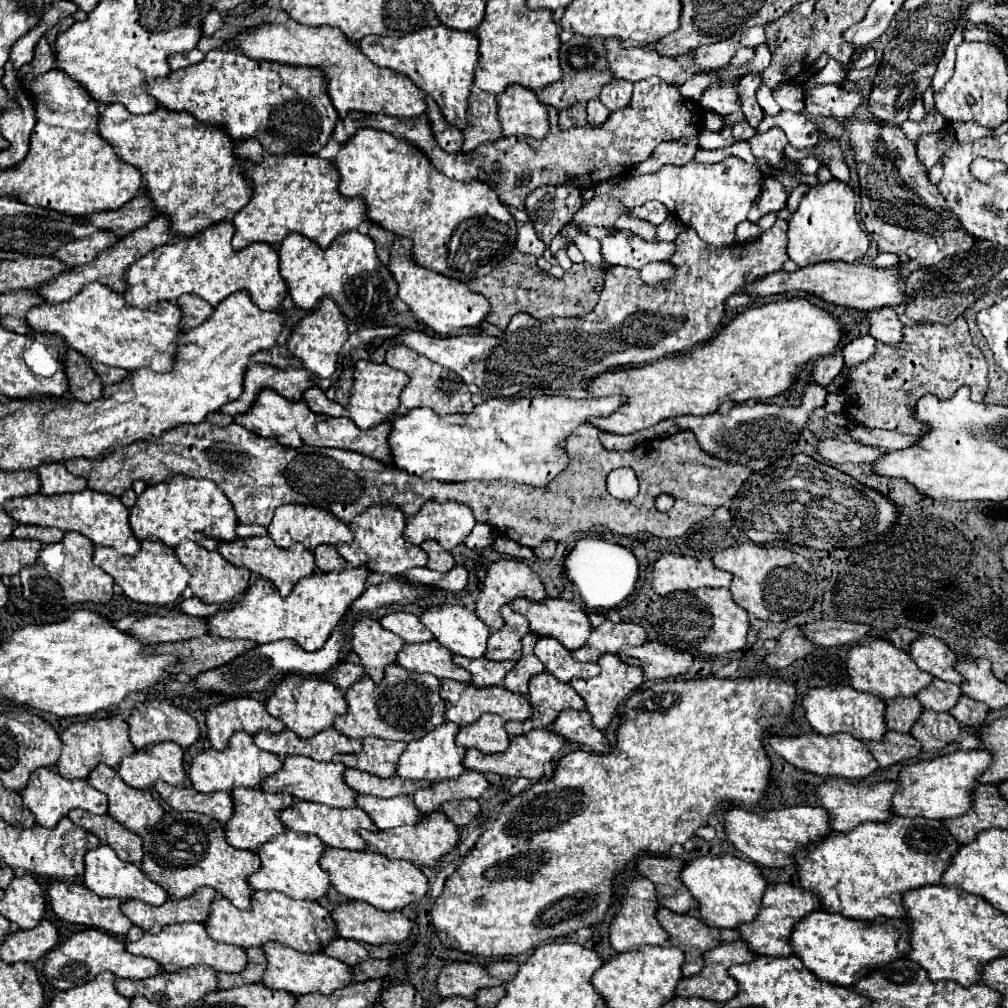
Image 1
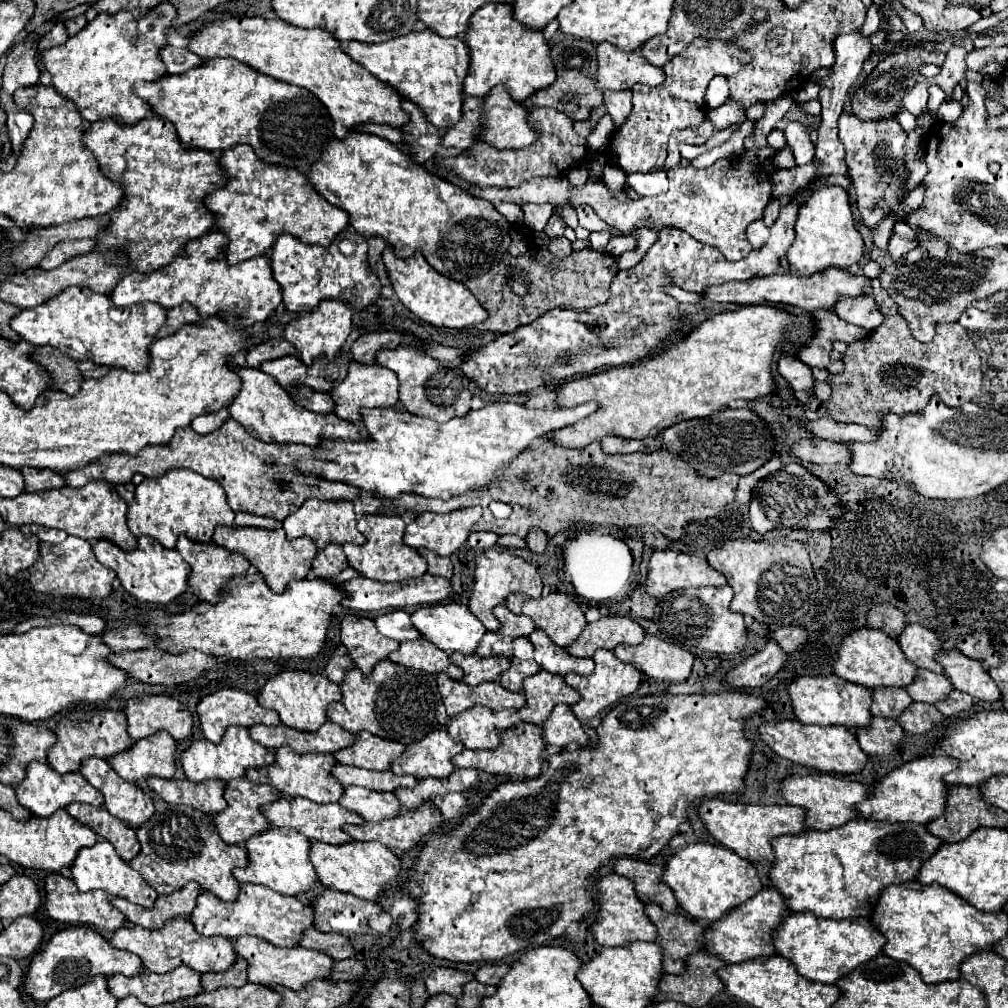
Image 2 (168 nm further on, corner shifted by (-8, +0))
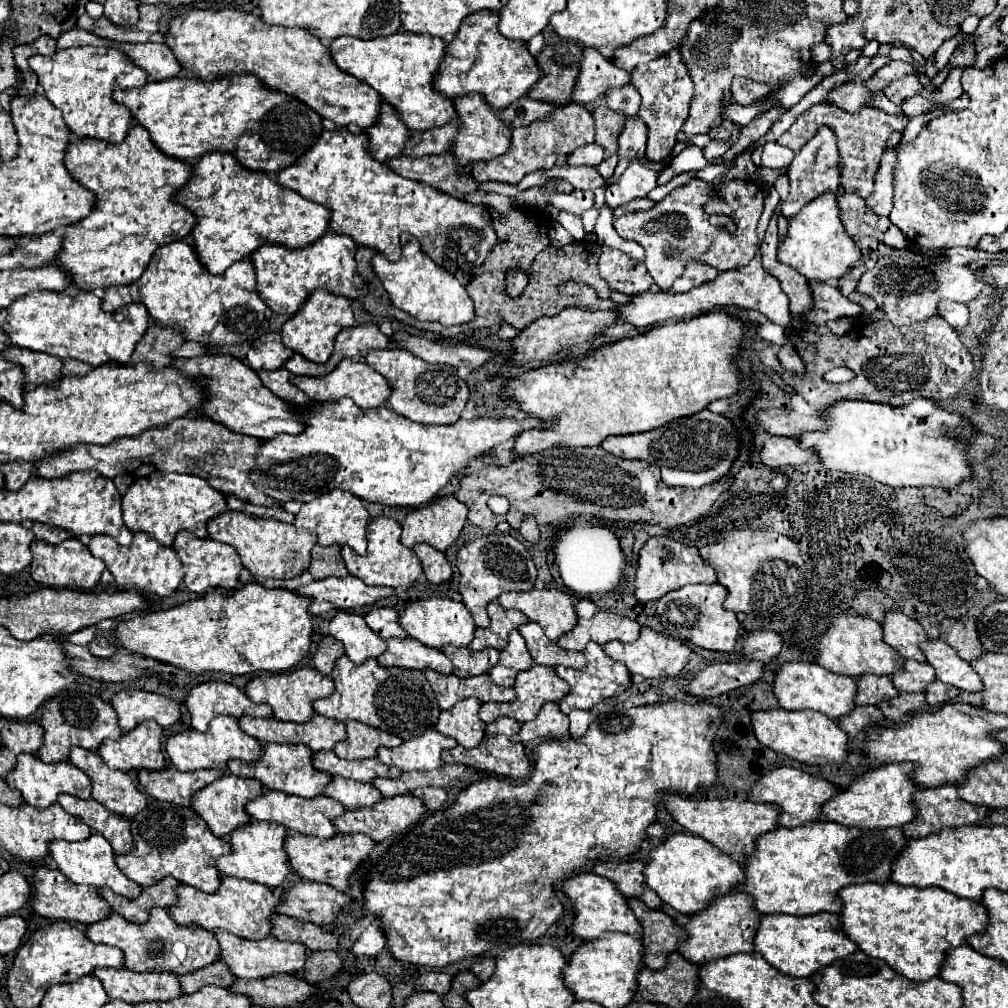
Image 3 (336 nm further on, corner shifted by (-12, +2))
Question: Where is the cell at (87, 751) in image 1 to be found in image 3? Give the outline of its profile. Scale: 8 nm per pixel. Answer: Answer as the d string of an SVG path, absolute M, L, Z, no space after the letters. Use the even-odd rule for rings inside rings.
M66 691L64 695L58 695L52 699L52 703L44 703L40 725L44 727L44 745L38 751L38 757L44 763L60 763L68 761L68 753L72 747L84 747L88 751L98 751L104 739L118 741L122 737L122 729L118 725L118 715L114 707L106 701L102 701L96 695L84 693L84 691Z

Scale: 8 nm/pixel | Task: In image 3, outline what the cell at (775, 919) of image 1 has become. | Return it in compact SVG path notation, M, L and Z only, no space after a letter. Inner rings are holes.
M732 891L716 899L704 913L692 915L692 919L684 925L688 931L688 941L682 943L680 953L686 955L692 963L704 965L708 961L724 959L736 953L752 953L754 951L754 937L760 927L762 913L754 907L754 897L744 891Z

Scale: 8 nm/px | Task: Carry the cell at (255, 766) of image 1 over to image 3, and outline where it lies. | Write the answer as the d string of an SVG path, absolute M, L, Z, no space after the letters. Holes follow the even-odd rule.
M218 715L216 719L212 719L206 733L188 729L188 731L182 731L182 733L170 737L166 741L166 753L170 757L170 763L178 771L200 771L200 769L228 771L228 761L232 761L232 759L240 759L240 761L260 759L262 757L262 745L238 727L238 719Z

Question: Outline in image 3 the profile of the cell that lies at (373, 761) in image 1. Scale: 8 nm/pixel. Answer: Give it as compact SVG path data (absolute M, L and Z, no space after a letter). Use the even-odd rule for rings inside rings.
M358 721L346 723L348 739L334 747L334 753L340 759L368 759L376 757L380 747L398 747L402 741L394 735L388 735L380 729L368 727Z

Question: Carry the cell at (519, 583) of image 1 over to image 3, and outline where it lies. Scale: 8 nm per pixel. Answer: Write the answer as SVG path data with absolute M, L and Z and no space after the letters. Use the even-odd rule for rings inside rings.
M492 533L478 537L476 541L464 545L458 551L458 569L460 569L460 595L464 605L470 609L474 623L478 627L488 627L488 603L496 601L504 591L532 591L538 577L536 565L526 551L526 547L512 535Z

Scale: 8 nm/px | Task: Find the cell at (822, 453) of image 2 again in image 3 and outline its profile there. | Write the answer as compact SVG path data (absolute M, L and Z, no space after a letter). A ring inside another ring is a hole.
M772 437L764 443L760 455L762 463L772 469L780 469L786 465L804 465L818 459L816 451L804 449L796 437Z

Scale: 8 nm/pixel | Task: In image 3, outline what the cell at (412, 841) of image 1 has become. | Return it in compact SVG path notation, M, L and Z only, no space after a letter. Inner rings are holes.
M400 795L400 797L384 797L378 805L368 807L368 809L356 809L356 811L346 811L342 817L334 819L334 825L342 833L364 833L372 837L374 841L384 841L392 839L396 835L402 835L410 831L424 815L426 815L426 805L414 797L414 795Z

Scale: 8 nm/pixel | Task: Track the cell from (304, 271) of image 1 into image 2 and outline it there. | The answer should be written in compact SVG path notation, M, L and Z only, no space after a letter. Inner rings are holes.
M350 227L344 229L328 247L306 245L296 241L292 235L280 235L268 257L272 277L282 289L284 307L294 313L308 313L316 309L320 299L340 299L358 311L372 305L380 297L380 281L366 261L366 251L366 239Z

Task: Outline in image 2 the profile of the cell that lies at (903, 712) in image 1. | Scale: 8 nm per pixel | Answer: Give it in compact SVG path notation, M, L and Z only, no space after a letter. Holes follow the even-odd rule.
M880 687L872 689L872 715L898 719L898 715L912 703L910 695L900 687Z

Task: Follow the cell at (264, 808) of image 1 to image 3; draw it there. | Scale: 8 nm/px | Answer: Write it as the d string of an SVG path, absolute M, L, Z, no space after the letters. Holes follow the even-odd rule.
M226 773L222 779L218 779L216 783L210 783L208 787L204 787L202 791L198 791L194 795L192 807L196 809L196 813L208 823L210 831L216 837L228 837L228 833L232 833L238 827L244 827L246 823L252 821L252 817L246 813L246 803L264 795L266 787L256 781L256 779L246 779L246 777L238 777L238 775L230 775Z

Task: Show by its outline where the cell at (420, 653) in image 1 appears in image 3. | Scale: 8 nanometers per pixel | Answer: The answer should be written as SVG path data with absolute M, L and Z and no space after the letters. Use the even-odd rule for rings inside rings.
M414 637L406 639L388 639L388 649L378 657L382 665L396 665L404 669L436 669L438 673L450 675L452 673L452 663L450 659L440 651L432 649L424 643L420 643Z

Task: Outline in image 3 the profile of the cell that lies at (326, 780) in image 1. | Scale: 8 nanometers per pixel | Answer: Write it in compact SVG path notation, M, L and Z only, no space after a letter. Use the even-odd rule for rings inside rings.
M266 743L264 745L264 757L256 763L244 763L244 761L232 761L228 763L228 771L232 775L250 777L262 781L268 789L284 791L300 797L318 797L324 793L324 789L330 785L332 775L324 771L316 771L312 767L312 751L304 745L278 745L278 743Z

